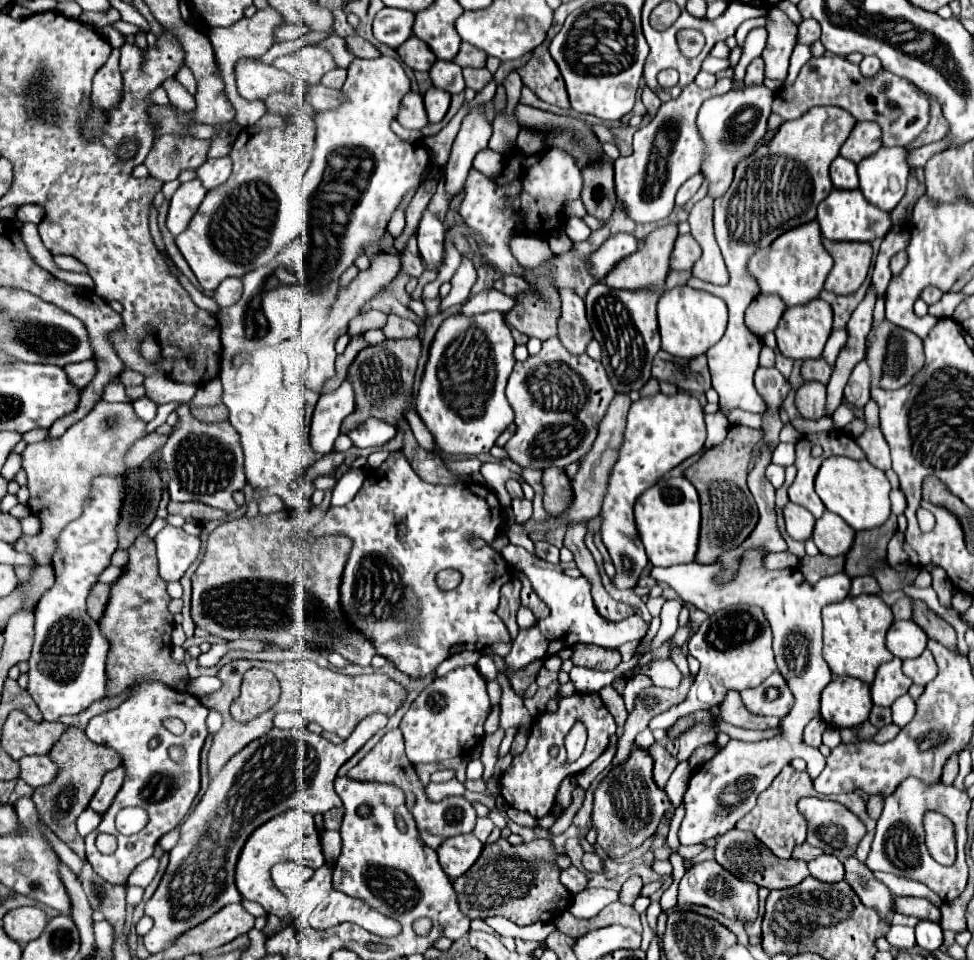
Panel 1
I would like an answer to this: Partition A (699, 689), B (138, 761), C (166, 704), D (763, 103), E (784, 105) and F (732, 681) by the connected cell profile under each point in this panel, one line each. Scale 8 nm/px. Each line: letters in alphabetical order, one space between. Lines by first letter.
A F
B C
D
E

